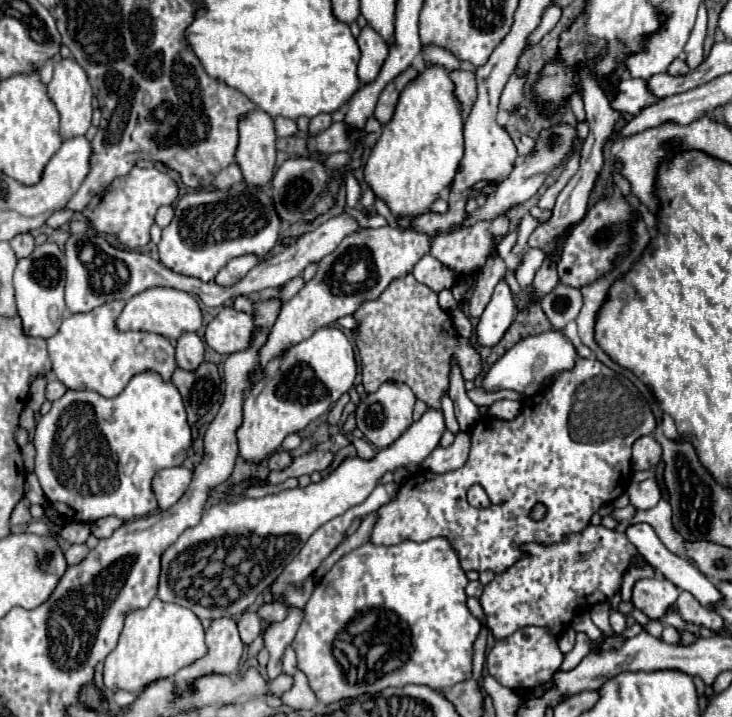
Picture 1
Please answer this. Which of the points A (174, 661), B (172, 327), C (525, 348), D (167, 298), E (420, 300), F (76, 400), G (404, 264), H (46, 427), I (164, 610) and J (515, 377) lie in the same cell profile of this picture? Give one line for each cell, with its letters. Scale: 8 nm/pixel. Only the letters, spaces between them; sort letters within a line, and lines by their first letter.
A I
B D
C J
E
F H
G

